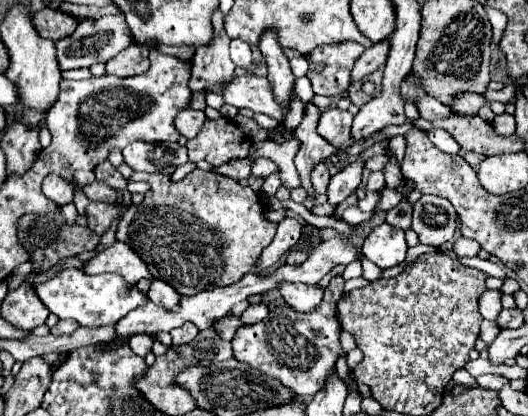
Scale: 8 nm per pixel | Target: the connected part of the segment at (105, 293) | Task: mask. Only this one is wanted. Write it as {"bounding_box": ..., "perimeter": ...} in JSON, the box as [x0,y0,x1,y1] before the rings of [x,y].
{"bounding_box":[35,269,149,327],"perimeter":[[[63,269],[59,275],[51,277],[45,283],[35,285],[35,293],[45,303],[45,307],[55,313],[59,319],[71,317],[83,327],[103,327],[115,325],[123,319],[129,311],[149,303],[147,293],[143,293],[135,283],[127,283],[117,273],[101,273],[101,275],[87,275],[83,269]]]}

